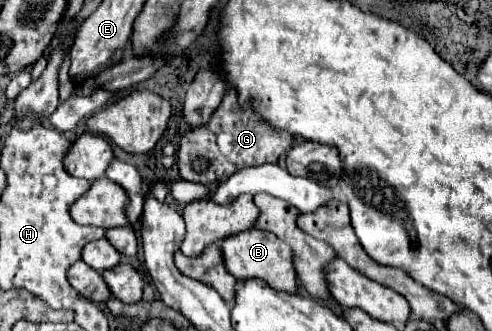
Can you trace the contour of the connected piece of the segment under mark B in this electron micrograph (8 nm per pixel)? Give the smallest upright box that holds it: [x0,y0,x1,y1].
[221,228,297,294]

